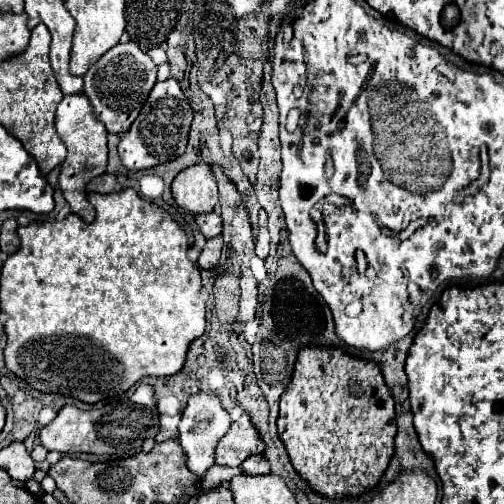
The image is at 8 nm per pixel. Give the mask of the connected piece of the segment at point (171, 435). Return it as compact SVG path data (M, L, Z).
M160 415L158 417L158 435L156 441L164 441L164 439L176 439L178 437L178 423L180 423L180 415Z

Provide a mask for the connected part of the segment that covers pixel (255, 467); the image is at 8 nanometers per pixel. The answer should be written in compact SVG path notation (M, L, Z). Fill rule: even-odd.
M264 455L248 457L240 467L244 469L246 475L264 475L264 473L270 471L270 463L268 463L268 459Z

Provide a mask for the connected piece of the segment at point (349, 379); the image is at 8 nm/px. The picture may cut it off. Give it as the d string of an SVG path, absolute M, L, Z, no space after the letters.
M340 347L300 351L292 379L280 395L278 433L294 469L310 487L340 499L374 487L394 455L396 411L380 365L344 353Z

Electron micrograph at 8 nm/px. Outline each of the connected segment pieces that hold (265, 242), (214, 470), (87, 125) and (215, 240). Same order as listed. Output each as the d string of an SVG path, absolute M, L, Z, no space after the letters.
M260 211L260 233L258 233L258 241L256 241L256 255L260 259L268 257L268 249L270 249L270 233L266 227L266 211Z
M214 464L205 474L204 481L203 481L203 487L202 489L198 489L198 495L202 495L204 491L207 489L210 489L210 487L216 487L220 483L228 483L231 481L231 479L242 473L242 470L240 467L226 467L226 466L219 466L217 464Z
M68 95L60 101L58 111L56 111L56 131L58 135L64 139L66 147L68 147L68 155L62 163L62 173L60 173L60 189L64 193L64 199L70 203L72 213L76 213L78 217L82 217L84 223L92 223L94 221L94 207L90 205L88 197L86 197L86 185L102 175L106 171L106 163L108 163L108 131L106 127L96 119L96 115L92 115L92 105L88 103L86 95Z
M222 235L208 239L204 249L202 249L202 255L198 257L198 265L202 269L212 269L220 259L220 251L222 251Z

